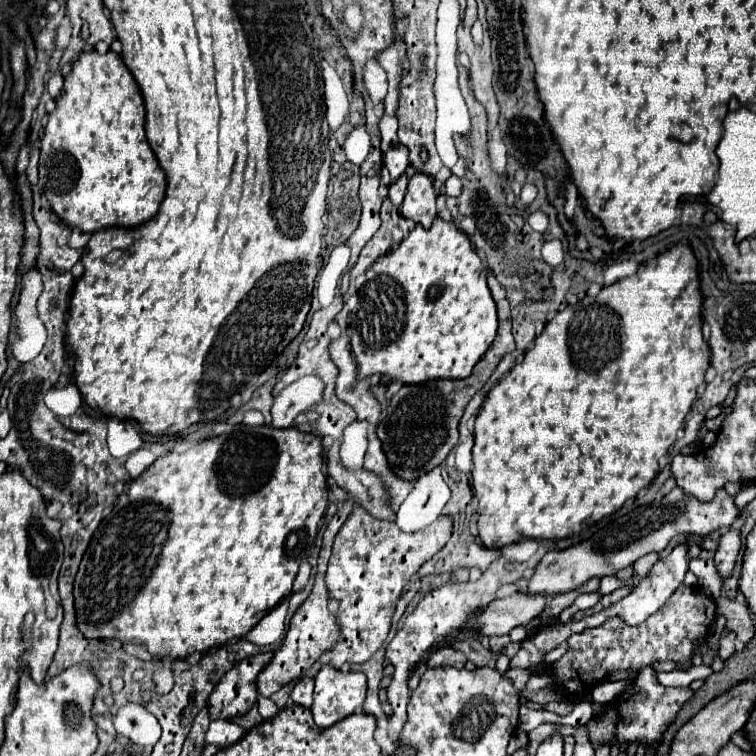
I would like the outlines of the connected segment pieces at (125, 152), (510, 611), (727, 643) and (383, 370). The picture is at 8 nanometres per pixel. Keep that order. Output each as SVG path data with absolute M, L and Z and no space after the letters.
M113 50L99 54L83 52L65 76L63 90L55 100L57 108L49 114L39 160L39 186L49 200L53 214L71 228L93 234L103 228L135 228L153 218L165 194L165 174L147 144L145 136L145 104L141 90Z
M517 592L507 598L499 598L491 602L477 618L479 632L483 636L509 634L515 626L525 626L527 622L537 618L543 612L545 602L547 598L541 594L531 596L523 592Z
M725 632L721 636L721 646L719 646L719 658L725 662L731 654L735 652L735 634L733 632Z
M435 218L429 230L417 224L395 250L381 256L367 270L365 284L347 304L351 308L347 318L351 352L357 362L359 380L377 374L389 382L415 386L437 378L469 378L497 332L497 310L487 286L487 268L471 250L467 236L453 222L443 222L441 218Z

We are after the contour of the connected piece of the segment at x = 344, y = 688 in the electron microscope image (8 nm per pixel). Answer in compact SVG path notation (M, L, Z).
M321 668L319 674L315 676L315 692L313 692L313 706L311 706L315 724L319 728L329 728L335 722L355 714L365 702L365 690L367 690L365 674L361 672L343 674L341 670L335 670L335 668Z

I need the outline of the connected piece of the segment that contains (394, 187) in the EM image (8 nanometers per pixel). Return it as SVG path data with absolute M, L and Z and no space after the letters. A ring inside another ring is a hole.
M405 174L389 186L389 200L391 200L397 208L401 206L403 198L405 198L405 190L407 190L407 176L405 176Z

